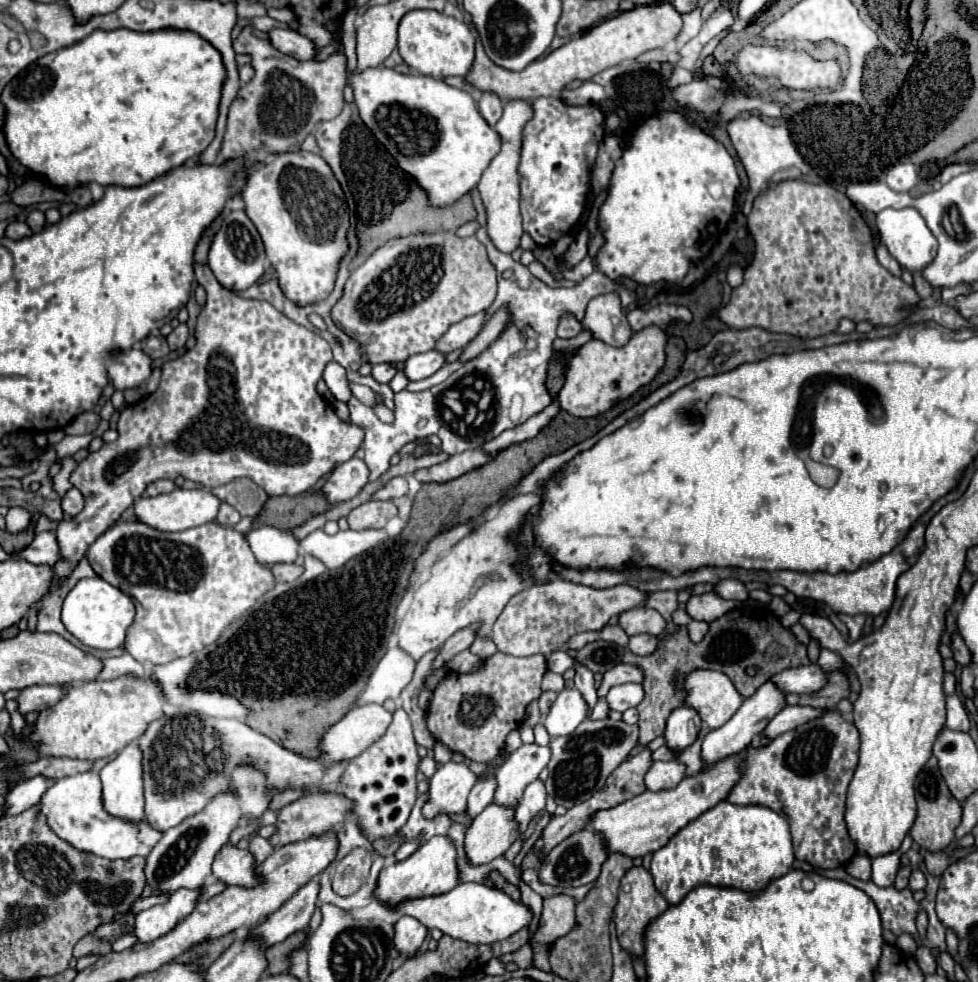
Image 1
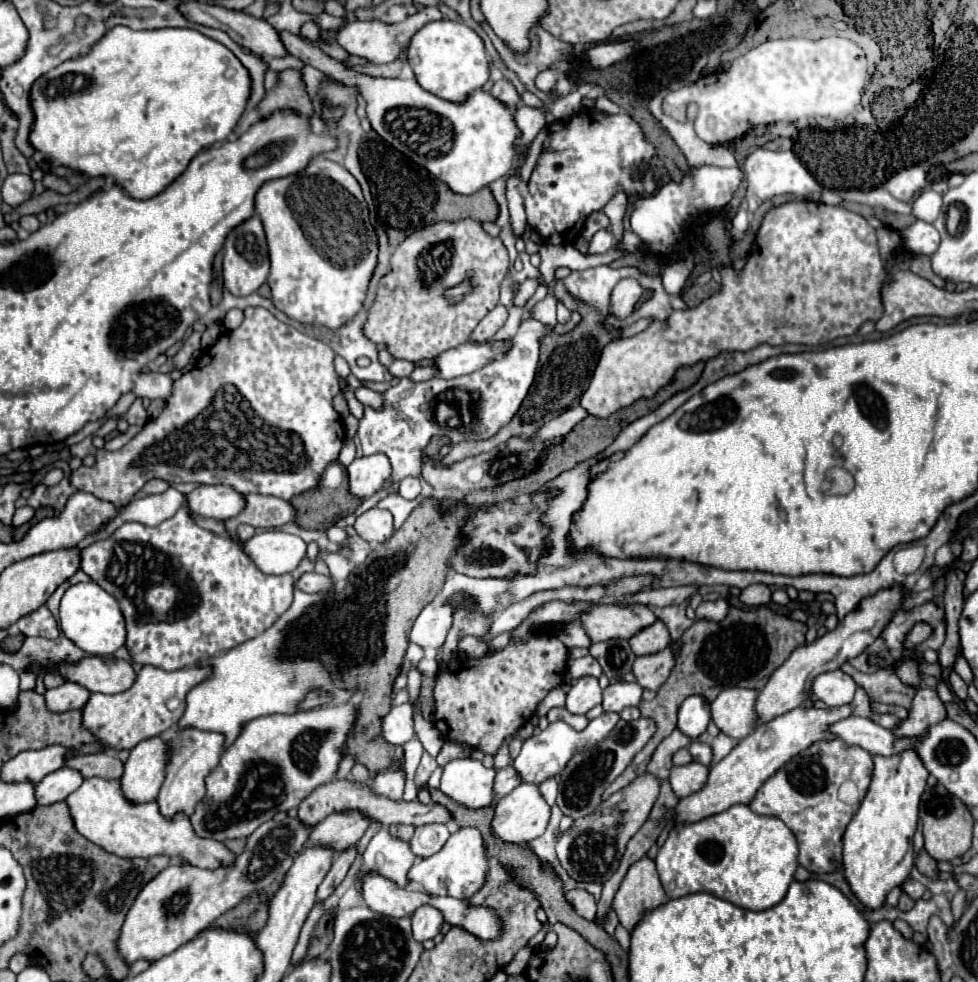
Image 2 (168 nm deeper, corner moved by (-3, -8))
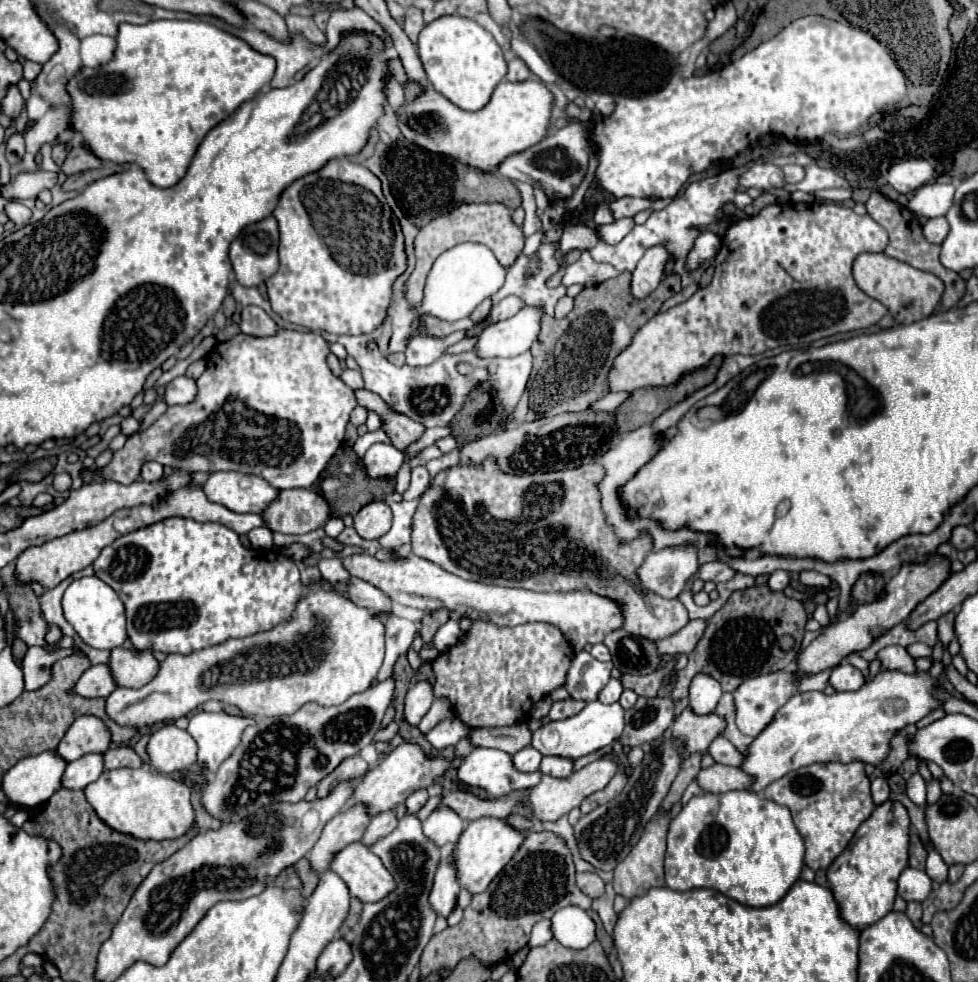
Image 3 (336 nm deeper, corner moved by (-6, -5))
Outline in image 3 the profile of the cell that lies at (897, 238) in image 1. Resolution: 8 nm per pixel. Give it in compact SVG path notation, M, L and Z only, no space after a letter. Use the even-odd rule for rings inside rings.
M944 216L930 218L924 222L924 236L926 236L926 240L930 240L934 244L942 244L944 238L948 236L948 232L950 232L950 224Z

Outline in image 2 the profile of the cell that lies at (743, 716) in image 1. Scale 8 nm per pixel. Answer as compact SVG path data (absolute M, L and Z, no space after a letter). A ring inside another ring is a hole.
M901 589L879 591L877 595L863 599L861 607L857 611L849 613L845 617L845 621L841 625L837 625L833 631L827 631L821 639L815 639L813 643L793 651L793 655L771 675L769 683L759 691L759 697L755 703L757 725L765 725L765 723L773 721L775 717L785 715L785 713L797 709L799 705L803 705L803 701L809 697L809 687L811 687L813 679L819 673L839 669L847 659L863 653L867 649L867 645L871 645L879 637L879 633L883 631L885 623L891 619L891 615L897 609L897 605L901 603L901 599L903 599Z

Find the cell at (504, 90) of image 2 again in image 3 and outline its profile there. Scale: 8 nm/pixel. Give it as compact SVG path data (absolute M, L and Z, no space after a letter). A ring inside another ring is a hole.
M512 58L508 62L508 74L506 74L506 80L512 80L512 82L520 82L520 80L528 80L530 78L530 68L526 66L526 62L522 58Z

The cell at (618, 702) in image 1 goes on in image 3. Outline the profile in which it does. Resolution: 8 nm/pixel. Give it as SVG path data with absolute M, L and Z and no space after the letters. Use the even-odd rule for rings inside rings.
M610 678L610 682L600 690L600 694L598 694L598 700L600 702L604 702L604 704L612 704L612 702L618 702L618 698L620 698L620 694L622 694L622 684L620 684L620 680L616 680L616 678Z

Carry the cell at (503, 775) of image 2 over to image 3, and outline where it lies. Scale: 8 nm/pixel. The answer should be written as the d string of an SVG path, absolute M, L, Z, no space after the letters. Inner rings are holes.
M526 746L526 748L522 748L520 752L516 752L512 758L514 758L516 768L520 768L520 772L534 772L534 770L540 768L542 754L540 754L536 748Z

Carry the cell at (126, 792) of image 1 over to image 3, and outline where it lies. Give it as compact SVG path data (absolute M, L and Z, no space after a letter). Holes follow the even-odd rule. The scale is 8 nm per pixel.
M166 724L156 730L148 742L148 756L156 772L168 774L176 770L188 770L196 764L198 744L176 724Z

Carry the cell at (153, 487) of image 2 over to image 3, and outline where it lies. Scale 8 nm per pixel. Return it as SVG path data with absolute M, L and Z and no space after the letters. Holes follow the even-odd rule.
M150 460L150 462L144 462L142 472L140 472L140 478L146 480L146 482L156 482L156 480L162 478L162 474L164 474L164 468L158 462L152 462Z

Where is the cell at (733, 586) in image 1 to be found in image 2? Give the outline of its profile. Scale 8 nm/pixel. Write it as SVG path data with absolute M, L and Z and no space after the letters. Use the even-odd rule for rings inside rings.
M749 585L741 591L739 595L739 601L743 605L749 605L749 607L757 607L757 605L765 605L769 603L769 597L771 597L771 589L765 587L765 585Z

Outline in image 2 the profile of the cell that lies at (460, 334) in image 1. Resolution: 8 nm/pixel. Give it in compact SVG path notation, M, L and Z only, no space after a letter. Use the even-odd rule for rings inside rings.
M497 305L497 307L491 309L491 311L481 319L481 323L473 329L469 341L471 341L471 343L483 343L483 341L491 339L491 337L503 327L505 319L507 319L507 309L505 309L503 305Z

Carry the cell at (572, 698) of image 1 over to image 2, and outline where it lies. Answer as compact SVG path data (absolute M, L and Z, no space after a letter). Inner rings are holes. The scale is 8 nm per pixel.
M581 677L579 681L573 683L571 691L567 693L565 709L573 715L585 715L599 703L601 703L599 681L593 677Z

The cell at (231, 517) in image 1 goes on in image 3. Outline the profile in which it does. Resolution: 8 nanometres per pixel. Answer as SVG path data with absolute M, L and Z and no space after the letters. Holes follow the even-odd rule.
M254 528L254 530L250 530L248 540L250 540L252 548L256 548L256 550L272 550L272 546L274 546L270 528Z

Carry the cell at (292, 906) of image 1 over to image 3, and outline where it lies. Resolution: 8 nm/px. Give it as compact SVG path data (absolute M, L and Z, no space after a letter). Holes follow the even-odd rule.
M392 808L392 810L386 810L386 812L378 812L378 814L372 818L372 822L370 822L370 826L368 826L368 830L366 830L362 842L364 842L366 846L370 846L370 844L374 844L376 840L380 840L380 838L384 838L386 834L390 834L396 826L398 826L398 818L396 818L396 810L394 810L394 808Z

